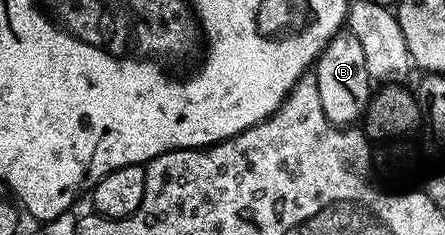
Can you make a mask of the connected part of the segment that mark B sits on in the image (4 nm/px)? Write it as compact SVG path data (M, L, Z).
M341 31L328 42L314 66L314 76L322 109L335 125L348 127L365 116L369 107L374 82L366 71L366 59L362 47L353 33Z

